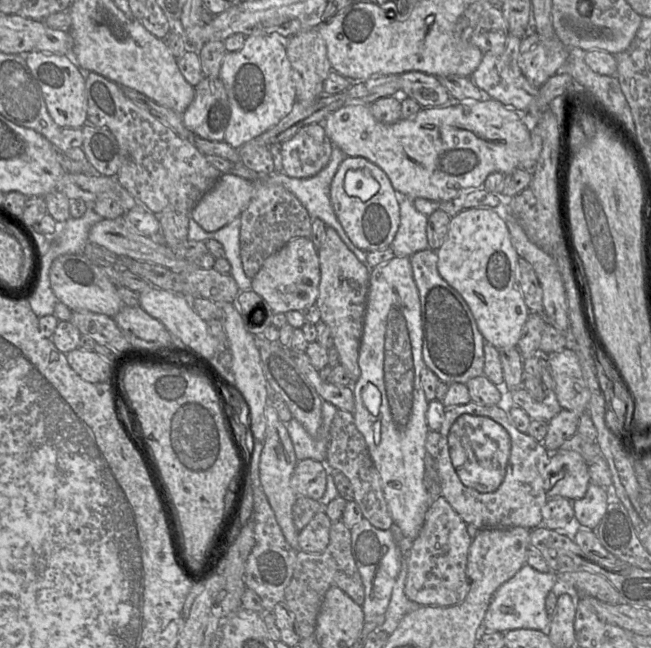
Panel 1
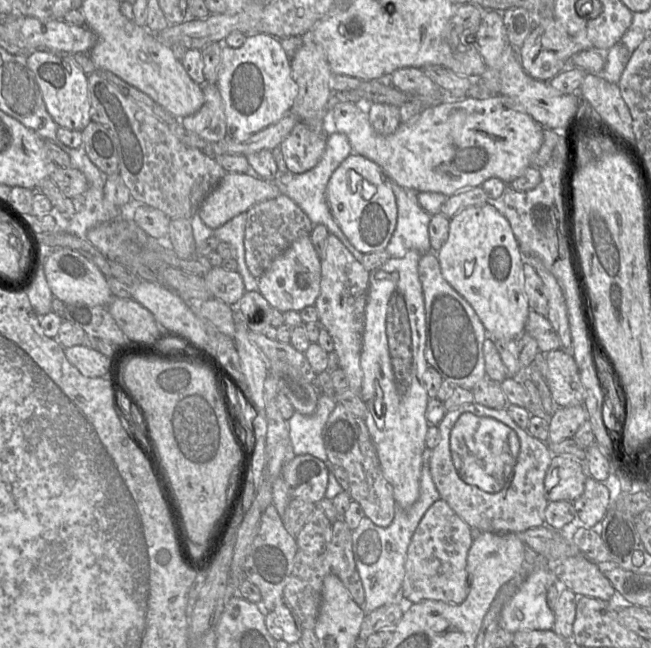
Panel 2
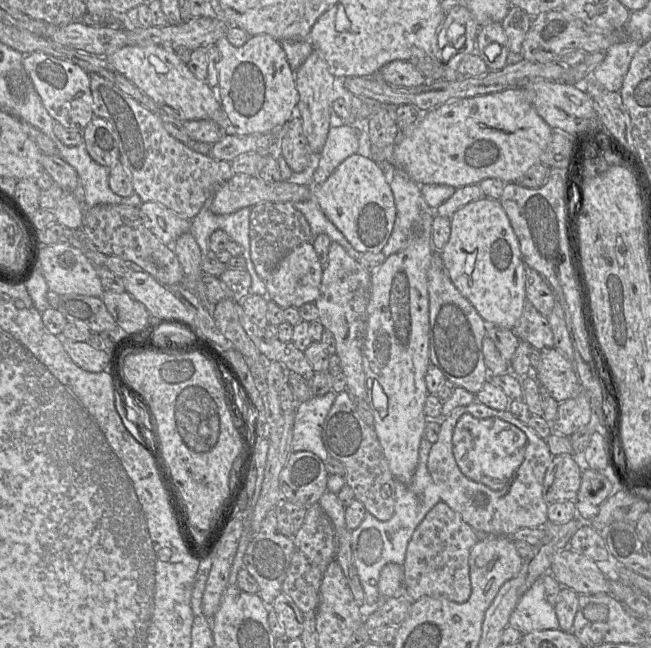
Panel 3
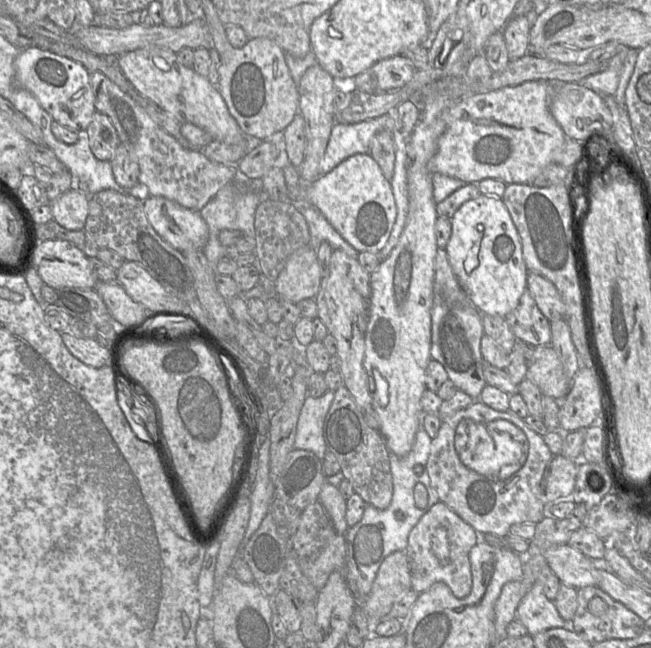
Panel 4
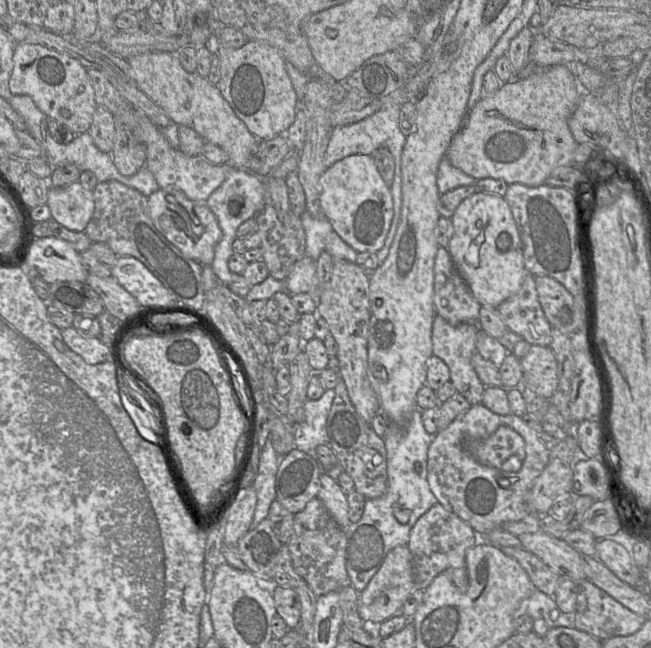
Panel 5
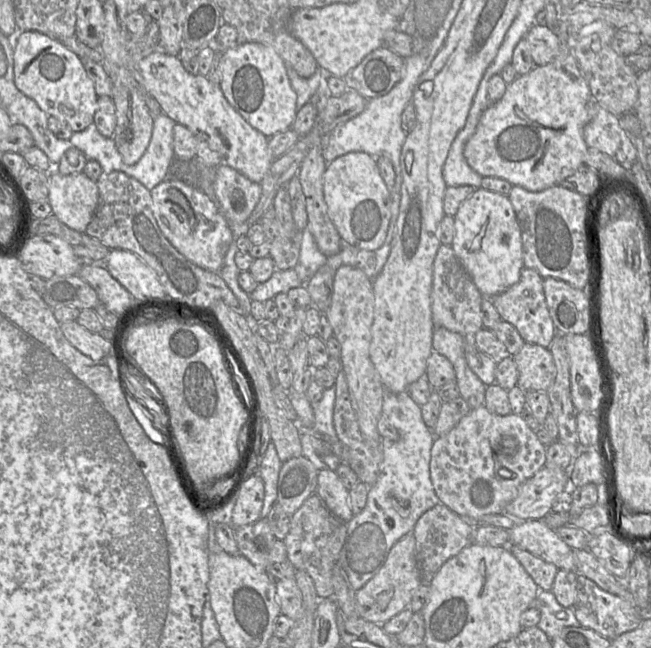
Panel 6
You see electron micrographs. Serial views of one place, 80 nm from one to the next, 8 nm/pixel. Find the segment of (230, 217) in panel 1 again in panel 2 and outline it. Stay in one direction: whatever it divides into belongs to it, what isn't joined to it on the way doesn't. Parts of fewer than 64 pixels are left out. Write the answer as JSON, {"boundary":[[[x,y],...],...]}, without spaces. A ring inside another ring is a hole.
{"boundary":[[[226,173],[203,200],[197,214],[207,227],[217,229],[254,205],[280,194],[273,181],[246,173]]]}

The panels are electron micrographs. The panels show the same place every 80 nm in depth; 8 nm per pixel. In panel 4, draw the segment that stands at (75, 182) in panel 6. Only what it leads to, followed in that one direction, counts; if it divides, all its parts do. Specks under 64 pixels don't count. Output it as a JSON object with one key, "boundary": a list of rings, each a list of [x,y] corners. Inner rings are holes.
{"boundary":[[[74,188],[49,203],[53,219],[71,231],[84,230],[89,212],[89,196]]]}

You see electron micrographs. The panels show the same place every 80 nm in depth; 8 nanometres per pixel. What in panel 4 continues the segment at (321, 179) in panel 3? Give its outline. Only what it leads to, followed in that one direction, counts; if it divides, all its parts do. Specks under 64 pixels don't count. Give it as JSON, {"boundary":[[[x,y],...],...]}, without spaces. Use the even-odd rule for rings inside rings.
{"boundary":[[[387,113],[359,123],[335,123],[320,162],[320,176],[329,173],[342,161],[355,154],[369,154],[373,137],[381,131],[389,131],[393,135],[397,167],[406,164],[409,137],[398,131],[395,115]]]}

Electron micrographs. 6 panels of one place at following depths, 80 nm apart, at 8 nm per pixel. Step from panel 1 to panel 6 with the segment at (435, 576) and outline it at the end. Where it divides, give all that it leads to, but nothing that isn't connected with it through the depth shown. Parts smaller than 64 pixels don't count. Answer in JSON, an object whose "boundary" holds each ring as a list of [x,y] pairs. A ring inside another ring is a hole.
{"boundary":[[[443,503],[424,512],[416,522],[412,534],[415,537],[415,559],[422,584],[429,584],[435,573],[451,557],[473,543],[475,527],[451,511]]]}

